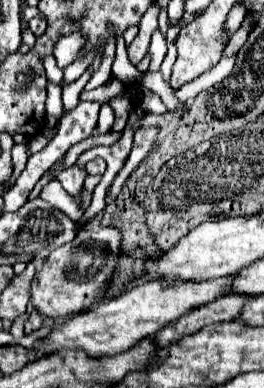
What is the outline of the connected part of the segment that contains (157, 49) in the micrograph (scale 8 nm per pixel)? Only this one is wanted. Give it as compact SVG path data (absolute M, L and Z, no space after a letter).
M156 30L156 34L152 34L152 44L150 44L150 54L152 54L152 64L150 64L150 70L158 70L164 56L166 56L166 40L164 40L164 34L160 30Z

